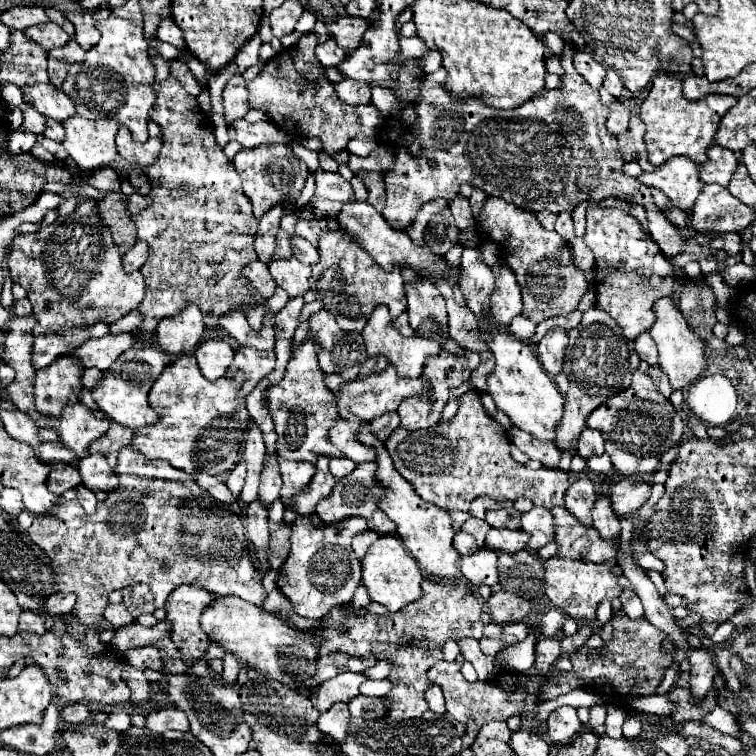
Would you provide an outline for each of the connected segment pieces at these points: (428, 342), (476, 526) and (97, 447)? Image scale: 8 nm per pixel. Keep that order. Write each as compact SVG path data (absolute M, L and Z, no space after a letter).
M378 305L372 311L372 315L370 315L370 319L368 319L362 335L364 335L364 345L366 345L366 351L368 351L370 357L372 355L386 355L390 359L390 363L398 369L398 373L406 375L406 377L420 377L424 361L428 357L440 355L440 351L442 351L442 347L440 347L440 343L436 339L418 337L418 335L412 335L412 337L400 335L396 331L396 327L392 325L392 317L388 315L388 307L384 307L384 305Z
M470 517L470 519L462 525L462 531L464 531L464 533L470 533L470 535L476 539L478 547L484 547L484 539L486 539L486 533L488 533L490 529L492 529L492 527L490 527L486 521L474 519L474 517Z
M110 423L110 429L100 437L96 439L92 445L90 445L90 453L92 451L100 451L106 455L110 467L116 467L118 463L118 451L122 447L128 447L134 439L134 431L128 429L128 427L120 427L118 423Z

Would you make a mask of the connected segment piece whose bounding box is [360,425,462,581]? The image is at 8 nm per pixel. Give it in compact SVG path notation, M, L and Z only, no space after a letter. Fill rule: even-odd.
M364 425L362 431L360 431L360 441L362 443L368 443L376 449L378 457L376 457L376 463L378 463L378 481L386 487L386 495L380 499L380 509L396 523L396 533L398 537L402 539L404 547L408 549L408 553L418 561L420 569L424 573L428 573L434 581L460 581L462 575L460 575L460 569L456 567L458 559L460 559L460 553L454 549L454 543L452 543L452 537L454 537L454 529L452 529L452 519L446 511L442 511L440 507L424 501L416 489L412 487L410 481L406 481L396 469L394 469L394 463L388 455L388 451L384 449L384 443L378 441L372 433L370 433L370 427Z

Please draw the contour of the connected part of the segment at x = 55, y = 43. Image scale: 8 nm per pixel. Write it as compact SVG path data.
M42 23L42 25L32 25L24 29L24 35L32 39L36 45L40 45L44 51L52 51L56 47L62 47L70 41L70 35L62 31L60 25L56 23Z

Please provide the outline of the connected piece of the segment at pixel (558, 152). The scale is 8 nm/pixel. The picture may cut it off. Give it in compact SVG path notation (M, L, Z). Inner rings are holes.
M564 39L564 51L560 55L560 63L566 69L560 87L556 87L554 91L542 91L538 95L534 95L532 99L528 99L524 105L514 107L514 109L504 109L504 111L496 111L494 107L484 107L484 103L480 103L480 99L466 99L466 101L458 101L450 95L450 91L446 89L446 71L440 67L438 71L430 73L424 77L422 83L422 91L420 91L420 99L416 101L416 113L420 117L418 125L412 129L400 127L394 121L386 121L378 133L380 143L384 145L396 145L396 165L394 171L384 175L384 183L386 183L386 209L384 209L384 219L390 223L392 229L404 231L408 225L412 225L414 217L418 215L418 211L422 209L422 205L434 201L434 199L446 199L452 201L458 193L458 187L462 183L470 183L482 191L486 191L492 197L502 197L508 203L514 203L522 209L528 211L552 211L552 213L562 213L562 211L572 211L578 203L584 201L584 193L588 199L598 201L606 199L606 197L618 197L624 199L630 195L630 199L638 205L642 205L648 211L648 225L650 225L650 235L652 239L660 245L660 251L666 255L676 255L686 247L686 239L682 235L682 229L676 227L674 223L670 223L664 215L664 211L660 211L654 205L652 193L648 187L642 187L642 183L636 177L628 177L622 167L624 167L624 157L618 151L618 143L616 137L610 135L606 131L606 119L608 119L608 107L604 107L600 103L598 91L592 89L584 77L576 71L572 59L576 55L576 47L572 47L572 41ZM414 137L422 143L424 153L420 157L412 157L410 153L402 151L398 145L408 143L408 139Z

